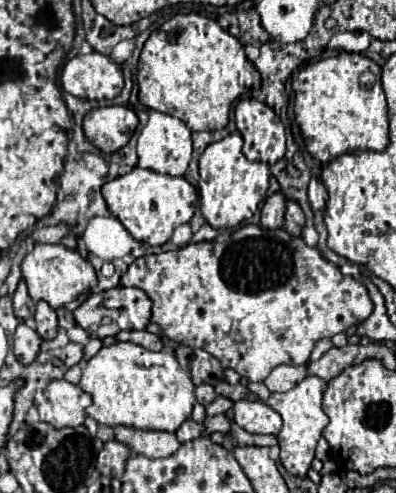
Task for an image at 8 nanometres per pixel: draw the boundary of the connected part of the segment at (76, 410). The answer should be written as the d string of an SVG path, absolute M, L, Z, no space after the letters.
M55 380L45 388L45 400L37 406L39 408L39 418L41 422L47 422L55 428L75 428L81 426L85 420L85 408L91 404L91 396L83 392L79 386L67 382L67 380Z

